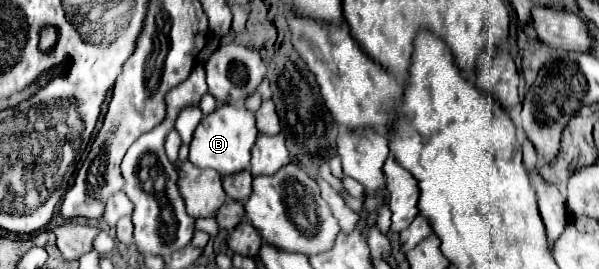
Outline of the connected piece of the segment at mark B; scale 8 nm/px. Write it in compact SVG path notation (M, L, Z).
M222 104L212 114L204 116L190 142L190 162L198 168L212 168L222 176L250 168L250 150L258 138L254 114L246 108Z

